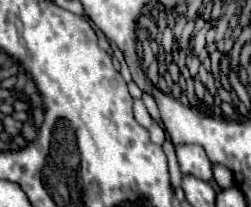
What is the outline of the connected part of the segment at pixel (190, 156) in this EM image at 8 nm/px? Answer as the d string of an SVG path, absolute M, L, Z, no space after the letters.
M179 144L179 146L175 146L175 152L177 152L177 162L179 162L183 174L193 174L205 182L209 182L213 178L211 162L201 146Z

